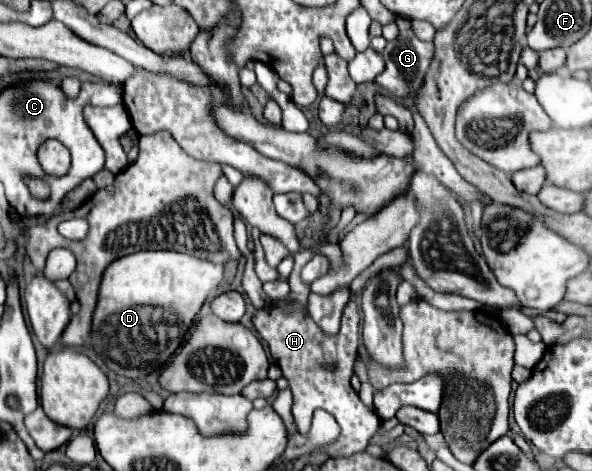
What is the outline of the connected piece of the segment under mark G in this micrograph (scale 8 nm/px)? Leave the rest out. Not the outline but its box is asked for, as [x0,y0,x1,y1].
[374,16,434,98]

